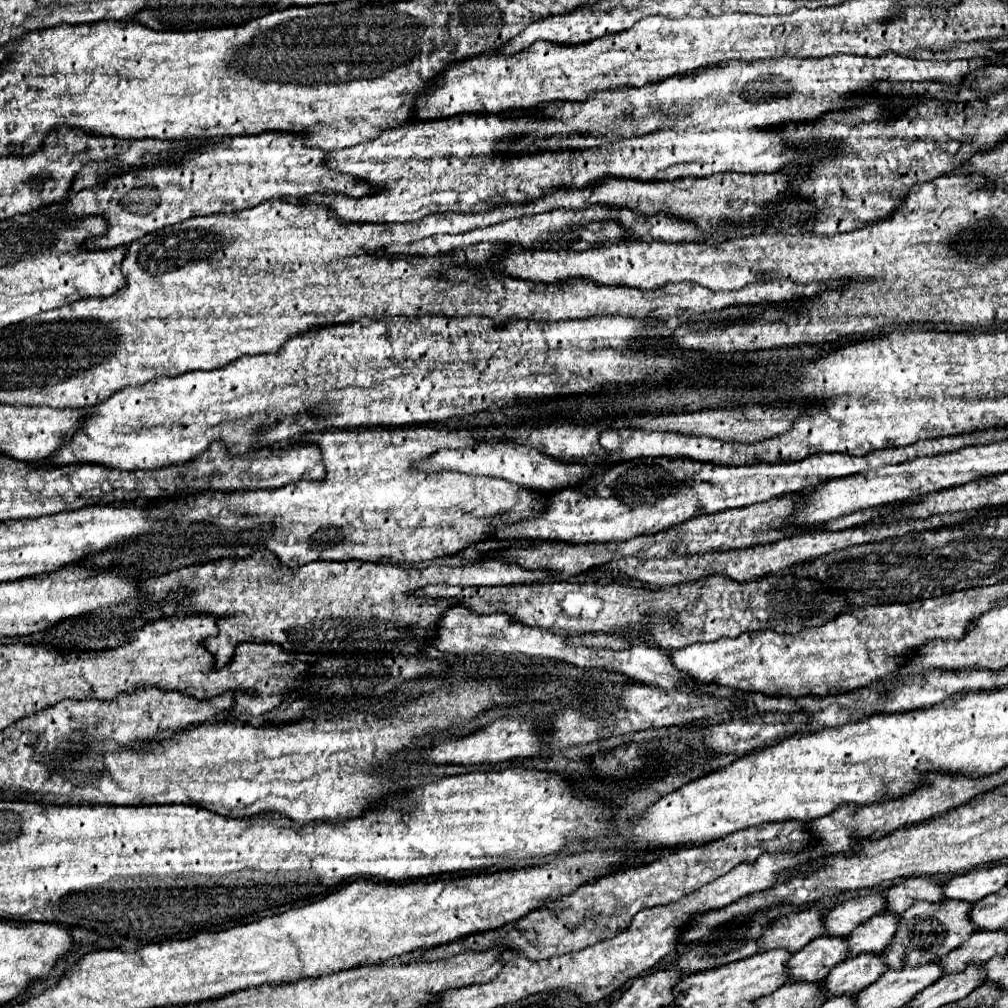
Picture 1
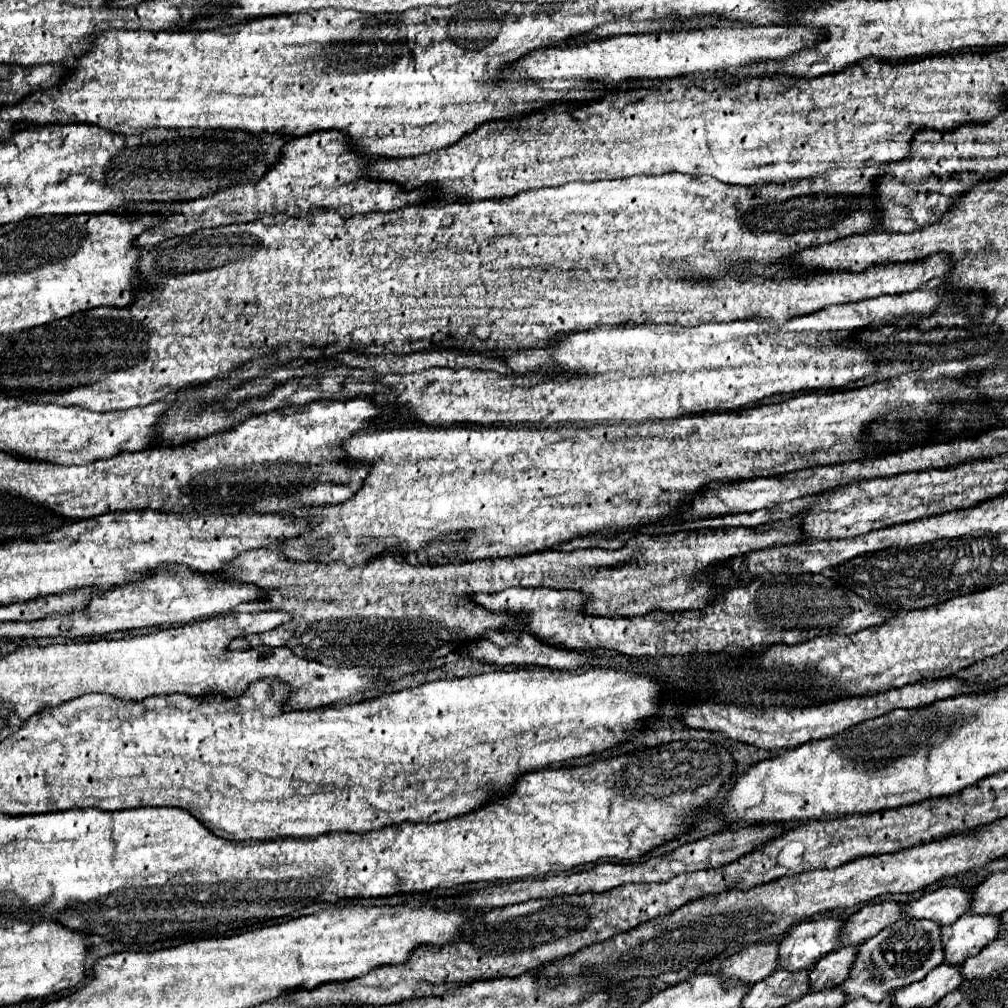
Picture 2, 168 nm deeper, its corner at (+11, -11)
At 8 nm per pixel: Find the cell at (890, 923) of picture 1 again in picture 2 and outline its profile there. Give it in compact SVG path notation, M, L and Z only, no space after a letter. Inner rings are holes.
M841 946L839 950L823 956L809 972L809 988L833 988L833 984L841 984L849 976L855 950L855 946Z

